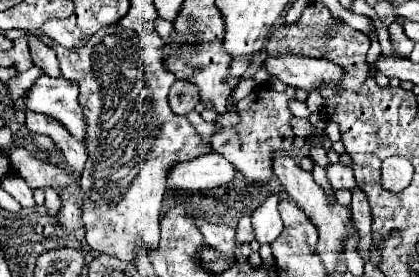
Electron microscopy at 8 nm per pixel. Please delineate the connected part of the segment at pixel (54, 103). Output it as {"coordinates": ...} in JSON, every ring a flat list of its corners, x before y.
{"coordinates":[[38,77,24,97,24,105,38,113,48,113,58,119,66,129,78,139,84,141,86,123,84,113,78,103,78,85,64,77]]}

